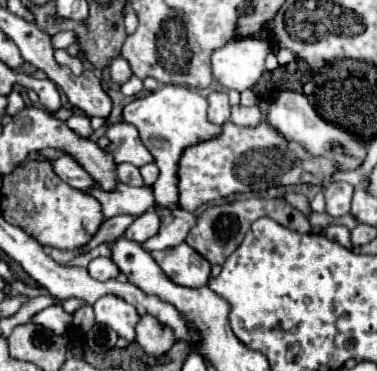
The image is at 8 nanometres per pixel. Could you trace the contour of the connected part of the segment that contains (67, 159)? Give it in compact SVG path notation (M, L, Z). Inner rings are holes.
M67 154L51 160L51 166L55 170L55 174L65 180L69 186L77 188L77 190L87 190L87 188L93 188L95 182L91 180L91 176Z

